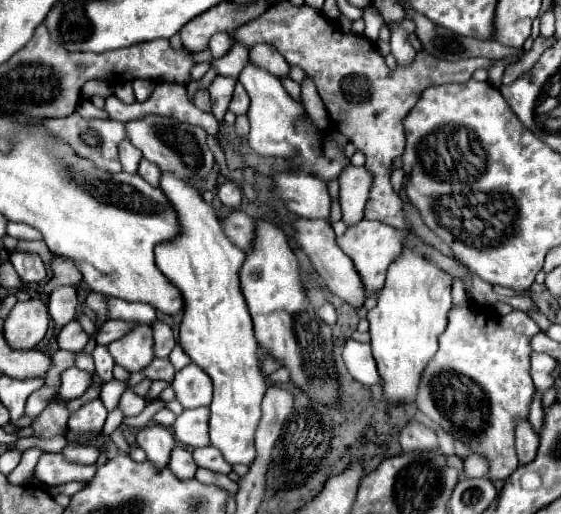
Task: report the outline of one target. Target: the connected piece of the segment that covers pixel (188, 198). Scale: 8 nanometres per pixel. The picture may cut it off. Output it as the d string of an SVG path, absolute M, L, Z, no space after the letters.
M163 171L159 189L169 197L177 211L179 235L155 247L155 263L161 273L181 291L185 301L183 321L179 329L179 345L213 381L213 401L209 405L209 441L229 461L229 465L251 465L255 459L253 435L261 421L261 401L267 391L261 373L257 339L253 321L239 287L239 269L245 255L223 231L223 223L215 209L205 203L199 191L177 177Z

